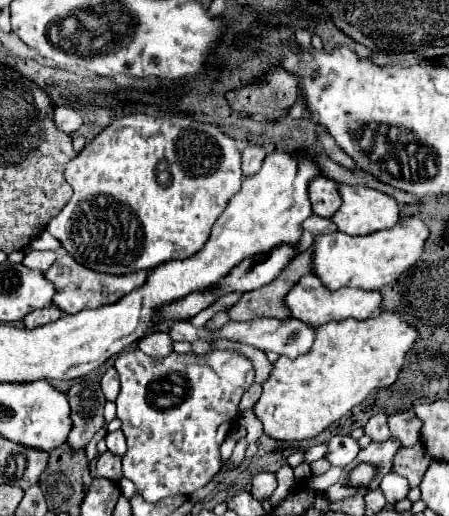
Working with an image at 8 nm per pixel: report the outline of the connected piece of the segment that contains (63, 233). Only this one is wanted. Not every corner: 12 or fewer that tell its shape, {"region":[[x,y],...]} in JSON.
{"region":[[126,115],[68,165],[46,271],[74,314],[202,249],[240,191],[218,125]]}

